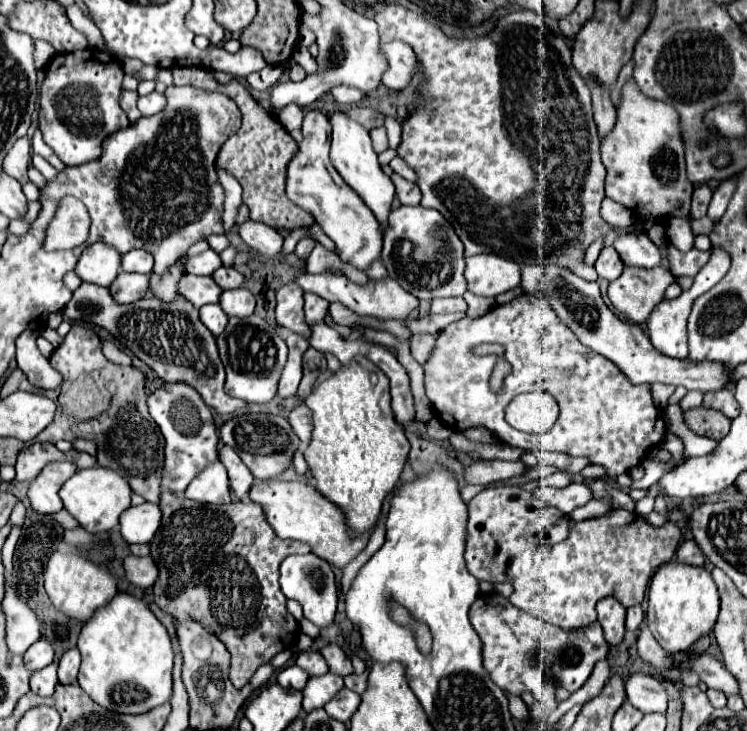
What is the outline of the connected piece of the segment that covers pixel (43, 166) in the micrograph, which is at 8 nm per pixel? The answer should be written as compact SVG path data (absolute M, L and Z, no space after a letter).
M33 155L33 165L41 171L41 175L43 175L47 181L51 181L51 179L57 177L57 169L51 167L45 159L41 159L41 157L37 157L37 155Z

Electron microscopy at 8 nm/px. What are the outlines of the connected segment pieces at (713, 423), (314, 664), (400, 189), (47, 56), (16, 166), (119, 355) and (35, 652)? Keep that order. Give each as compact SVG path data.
M697 407L697 409L689 409L683 413L687 427L703 437L709 439L723 439L730 430L730 419L727 419L723 413L719 411L711 411L707 407Z
M313 649L301 651L301 653L297 655L297 665L299 665L303 671L307 671L309 675L323 675L323 673L329 671L323 655L321 655L319 651L313 651Z
M395 173L391 175L391 181L397 189L397 197L399 197L401 205L417 205L421 201L421 191L415 183L409 183L409 181L405 181L403 177L399 177Z
M35 41L35 57L37 57L37 67L39 69L49 65L53 55L55 55L55 49L51 49L51 45L47 45L45 41Z
M21 137L13 149L7 153L5 157L5 163L3 163L3 171L17 179L21 185L29 183L29 177L27 177L27 167L29 167L29 159L31 159L31 141L27 137Z
M103 341L103 353L115 365L132 366L131 357L113 341Z
M39 639L25 651L25 665L31 671L39 671L53 661L53 647L49 641Z

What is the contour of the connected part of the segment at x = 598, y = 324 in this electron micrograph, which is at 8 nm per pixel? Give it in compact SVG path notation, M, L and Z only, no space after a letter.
M525 265L521 267L521 287L531 295L547 297L559 319L565 321L565 325L577 335L577 339L585 347L593 349L595 353L617 365L631 383L665 383L675 387L683 385L685 389L697 389L703 393L719 391L729 383L723 365L695 365L691 363L691 359L675 361L671 357L663 357L659 351L655 351L649 337L639 325L623 323L617 315L611 313L611 309L601 299L597 283L589 283L577 277L565 267Z

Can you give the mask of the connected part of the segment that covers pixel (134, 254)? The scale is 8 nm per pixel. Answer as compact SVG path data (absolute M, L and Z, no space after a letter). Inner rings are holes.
M133 249L133 251L129 251L129 253L123 255L121 267L125 271L151 273L151 269L153 269L153 257L147 251L143 251L143 249Z

